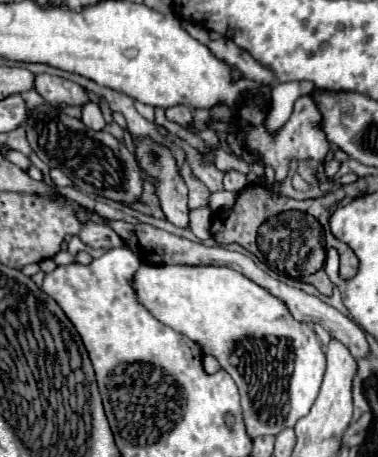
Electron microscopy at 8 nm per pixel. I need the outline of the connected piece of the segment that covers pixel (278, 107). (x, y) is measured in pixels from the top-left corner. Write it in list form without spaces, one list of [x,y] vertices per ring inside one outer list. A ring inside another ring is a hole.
[[[286,82],[286,84],[272,84],[272,106],[266,116],[266,132],[278,132],[282,124],[290,118],[294,102],[300,96],[308,96],[314,92],[312,82]]]

